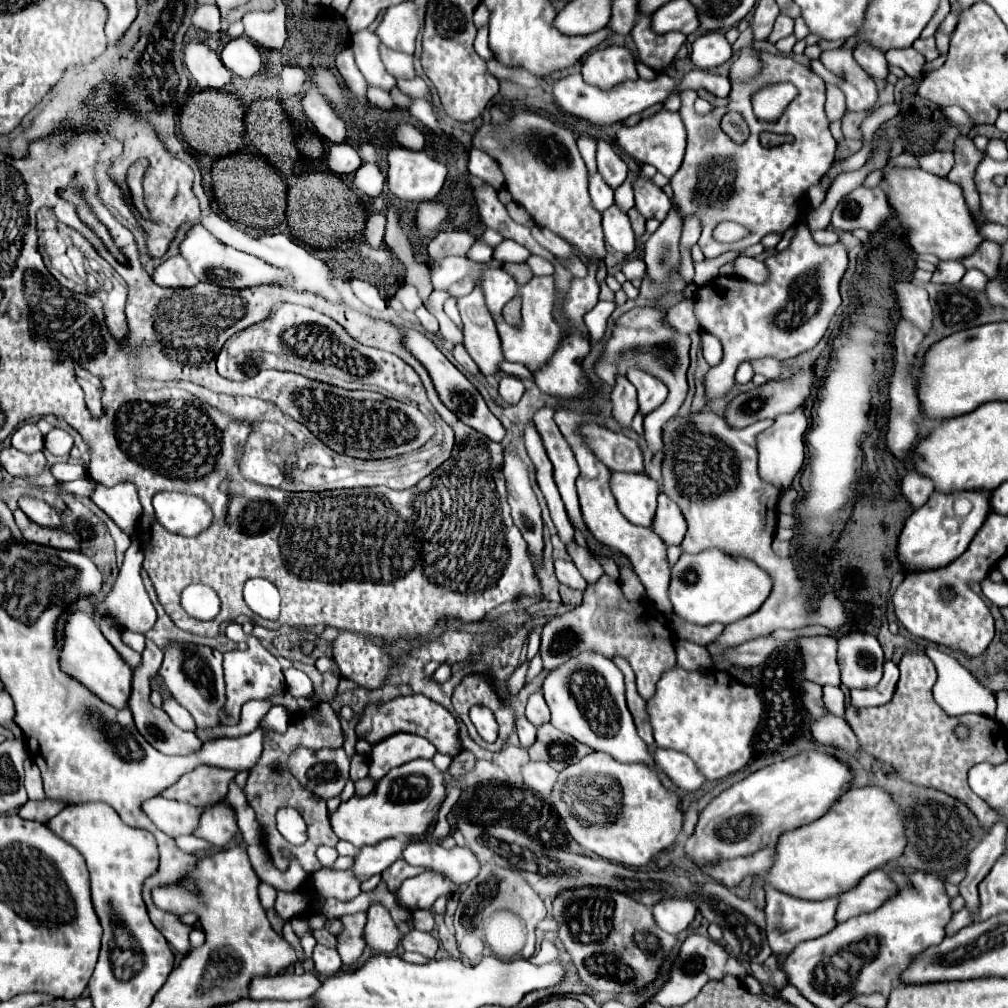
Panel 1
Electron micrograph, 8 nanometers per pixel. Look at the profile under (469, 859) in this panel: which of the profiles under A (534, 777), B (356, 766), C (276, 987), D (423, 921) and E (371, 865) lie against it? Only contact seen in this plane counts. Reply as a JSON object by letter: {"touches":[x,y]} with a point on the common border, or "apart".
{"A":"apart","B":"apart","C":"apart","D":"apart","E":{"touches":[404,849]}}

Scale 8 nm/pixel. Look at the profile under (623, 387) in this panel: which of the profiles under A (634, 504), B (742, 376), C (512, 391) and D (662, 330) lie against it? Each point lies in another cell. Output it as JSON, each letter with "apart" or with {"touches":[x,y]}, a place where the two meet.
{"A":"apart","B":"apart","C":"apart","D":{"touches":[617,376]}}

